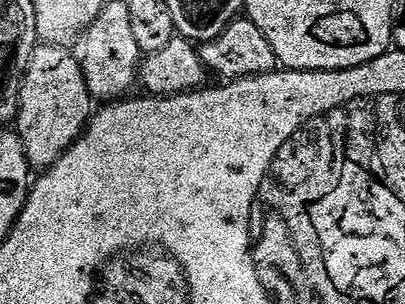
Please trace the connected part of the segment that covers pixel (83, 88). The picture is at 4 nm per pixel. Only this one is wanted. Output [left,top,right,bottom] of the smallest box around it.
[16,44,96,172]

